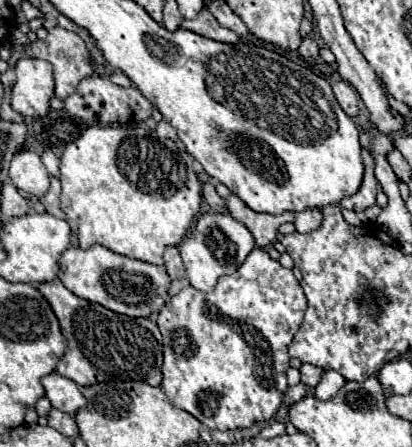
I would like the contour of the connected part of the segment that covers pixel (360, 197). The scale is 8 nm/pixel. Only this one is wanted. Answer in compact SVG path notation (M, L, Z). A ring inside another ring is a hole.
M363 148L361 152L363 156L363 164L365 164L365 174L363 174L363 182L361 182L361 188L349 196L349 198L343 198L339 204L341 208L347 208L347 210L355 210L355 212L361 212L369 206L375 204L375 194L377 194L377 180L373 176L373 168L375 168L375 160L371 156L369 150Z

